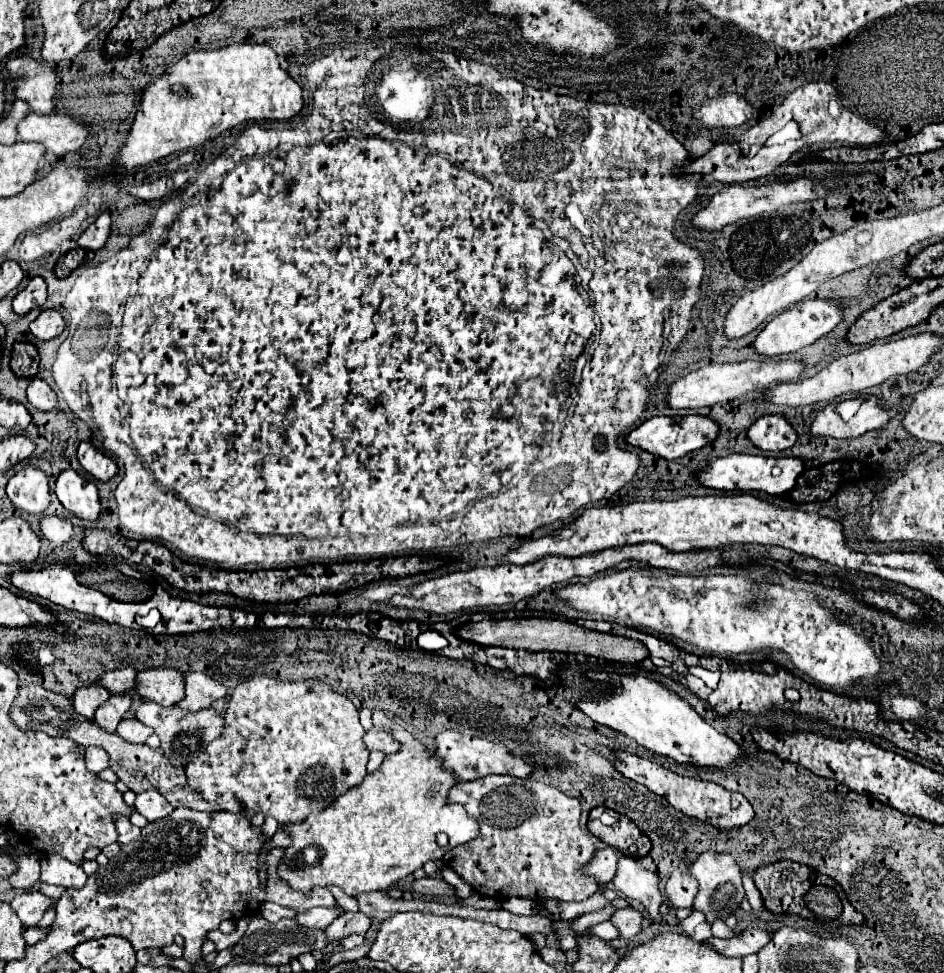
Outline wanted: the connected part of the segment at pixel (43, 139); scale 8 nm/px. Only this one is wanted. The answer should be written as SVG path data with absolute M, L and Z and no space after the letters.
M31 112L19 122L17 134L23 142L41 142L49 154L65 156L83 146L89 136L89 128L67 114L39 116Z

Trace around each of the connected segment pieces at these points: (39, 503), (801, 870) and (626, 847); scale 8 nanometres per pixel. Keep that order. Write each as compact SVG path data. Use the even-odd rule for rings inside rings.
M27 466L9 478L7 496L21 512L43 514L51 500L47 476L39 468Z
M773 862L763 868L757 868L753 874L755 886L763 896L763 904L767 910L779 914L783 894L791 894L793 900L803 900L805 892L815 884L825 884L835 888L837 882L817 870L797 864L797 862ZM813 882L813 884L811 884Z
M621 816L613 826L605 826L599 820L589 820L589 828L597 838L625 856L641 858L651 850L651 840L627 816Z

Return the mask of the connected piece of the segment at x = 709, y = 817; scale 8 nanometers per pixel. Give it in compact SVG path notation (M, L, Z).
M611 750L613 752L613 764L615 768L619 768L619 772L623 776L627 776L629 780L647 786L651 792L655 792L657 796L663 796L675 810L693 816L701 822L709 822L715 828L721 830L731 830L731 828L739 828L743 824L747 824L749 820L753 820L753 808L747 802L747 798L739 792L729 792L723 790L719 784L715 782L707 782L707 780L699 780L699 778L687 778L687 776L679 776L651 760L645 760L641 756L635 756L631 752L625 750Z

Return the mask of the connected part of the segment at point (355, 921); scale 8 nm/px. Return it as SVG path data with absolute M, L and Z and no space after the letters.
M343 912L337 920L333 920L327 928L325 934L329 942L341 940L349 934L365 934L371 926L371 918L365 916L363 912Z

